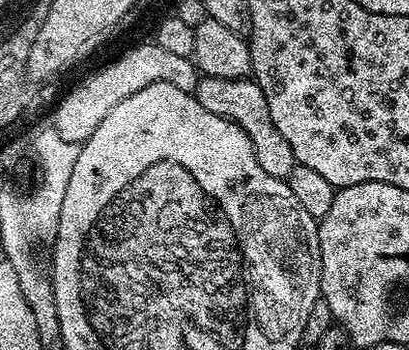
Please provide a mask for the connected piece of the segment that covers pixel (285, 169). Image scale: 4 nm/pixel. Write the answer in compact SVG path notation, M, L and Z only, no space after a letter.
M202 76L193 95L203 108L208 108L208 112L216 112L216 116L224 116L244 128L248 140L252 140L256 161L260 168L264 168L264 172L268 172L268 176L283 180L288 178L296 165L292 147L288 145L288 140L284 140L284 136L280 136L280 132L276 132L276 124L272 124L272 112L268 112L268 100L253 77L224 80Z

